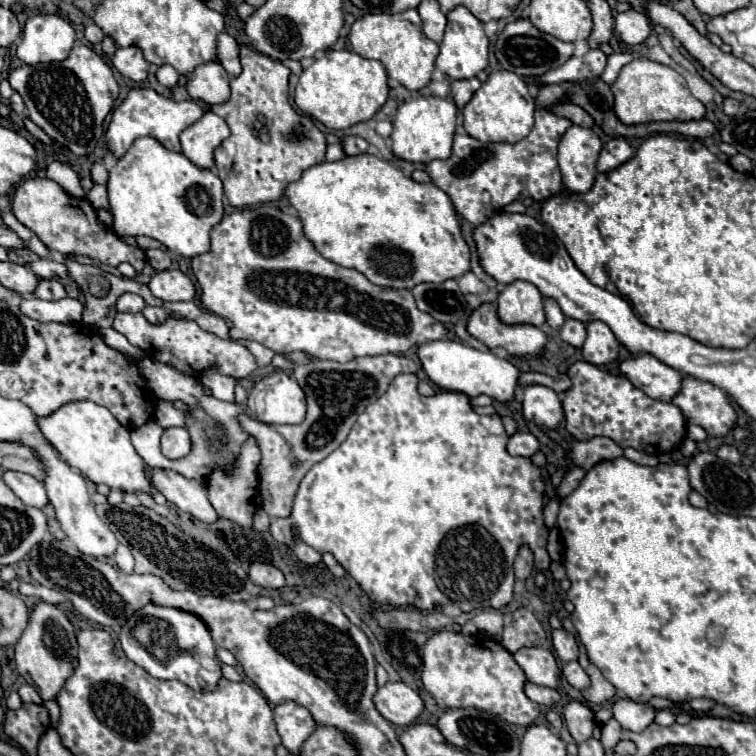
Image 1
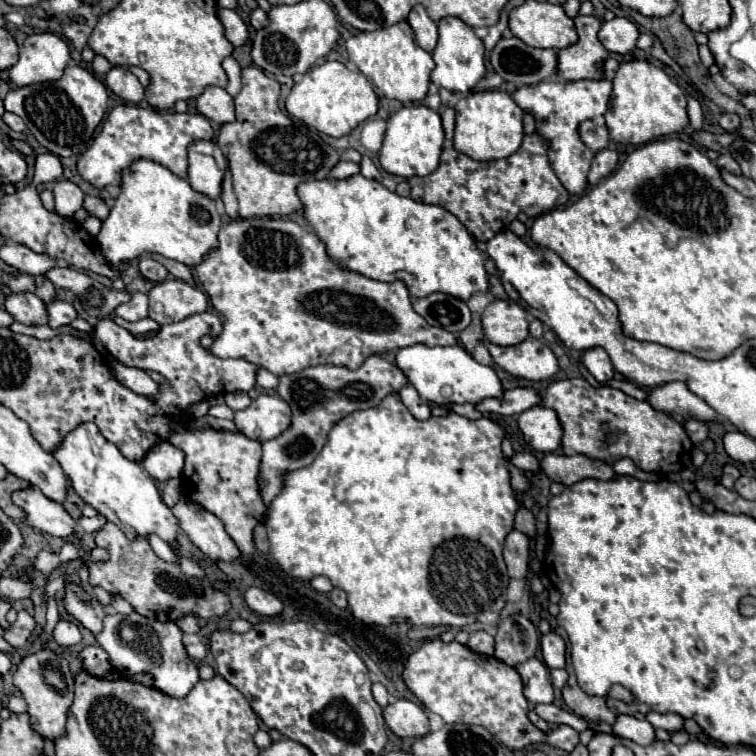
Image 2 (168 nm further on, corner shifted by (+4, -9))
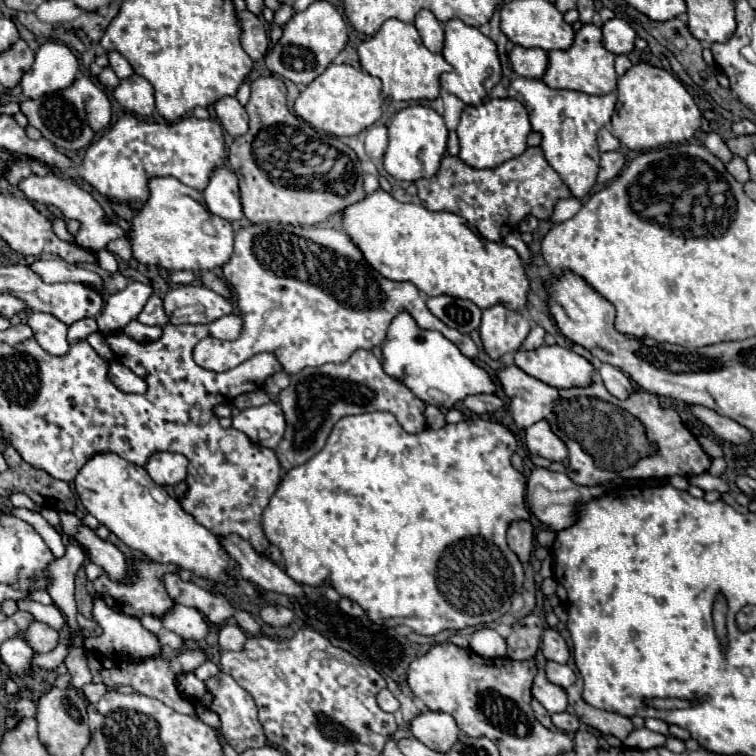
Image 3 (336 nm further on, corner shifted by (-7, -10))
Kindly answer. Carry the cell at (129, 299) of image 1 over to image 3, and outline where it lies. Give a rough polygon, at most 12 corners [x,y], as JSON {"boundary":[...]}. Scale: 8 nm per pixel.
{"boundary":[[151,296],[137,316],[141,324],[165,326],[163,300]]}

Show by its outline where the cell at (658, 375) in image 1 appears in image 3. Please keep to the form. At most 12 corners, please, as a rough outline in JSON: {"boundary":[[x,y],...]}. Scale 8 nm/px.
{"boundary":[[685,406],[717,438],[747,444],[753,434],[705,406]]}

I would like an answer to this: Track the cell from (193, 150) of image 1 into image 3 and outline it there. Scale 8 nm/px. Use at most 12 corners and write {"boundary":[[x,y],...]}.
{"boundary":[[217,168],[203,194],[211,214],[243,218],[237,176]]}

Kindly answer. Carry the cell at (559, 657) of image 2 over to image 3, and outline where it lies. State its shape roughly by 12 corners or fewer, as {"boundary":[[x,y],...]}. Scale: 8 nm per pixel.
{"boundary":[[553,628],[543,632],[541,650],[547,660],[567,664],[569,648]]}

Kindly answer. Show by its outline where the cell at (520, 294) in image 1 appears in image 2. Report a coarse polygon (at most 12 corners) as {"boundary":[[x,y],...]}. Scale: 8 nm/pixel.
{"boundary":[[494,299],[482,311],[486,339],[502,347],[530,335],[526,309]]}

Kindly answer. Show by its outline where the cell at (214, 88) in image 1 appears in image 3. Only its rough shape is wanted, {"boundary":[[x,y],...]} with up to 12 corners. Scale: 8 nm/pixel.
{"boundary":[[221,98],[215,112],[227,134],[247,132],[247,112],[237,98]]}

